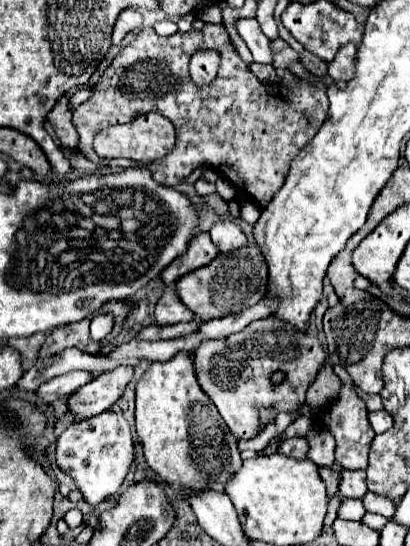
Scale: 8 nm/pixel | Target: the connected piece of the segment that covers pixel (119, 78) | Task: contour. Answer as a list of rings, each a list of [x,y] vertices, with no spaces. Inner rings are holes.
[[[209,23],[203,25],[201,31],[197,29],[191,29],[189,33],[177,31],[171,37],[161,37],[151,27],[141,29],[137,37],[111,61],[111,65],[105,69],[103,77],[93,85],[91,91],[93,91],[91,99],[73,111],[73,125],[79,133],[77,149],[89,161],[95,163],[93,137],[99,133],[99,129],[105,129],[115,123],[133,121],[143,113],[157,111],[173,123],[177,131],[177,145],[167,157],[151,165],[151,175],[155,177],[155,181],[173,187],[177,185],[177,181],[189,177],[199,165],[207,163],[209,167],[215,169],[219,177],[225,177],[235,189],[247,193],[261,207],[265,207],[271,201],[271,197],[279,191],[279,185],[283,185],[283,177],[287,177],[287,169],[295,153],[299,153],[299,149],[303,149],[303,145],[311,141],[311,137],[315,137],[315,129],[323,125],[329,109],[325,85],[311,85],[309,81],[301,81],[297,89],[287,89],[283,83],[277,85],[261,83],[235,53],[225,27]],[[199,49],[217,49],[221,53],[219,73],[205,87],[197,87],[189,75],[189,55],[193,55]]]

